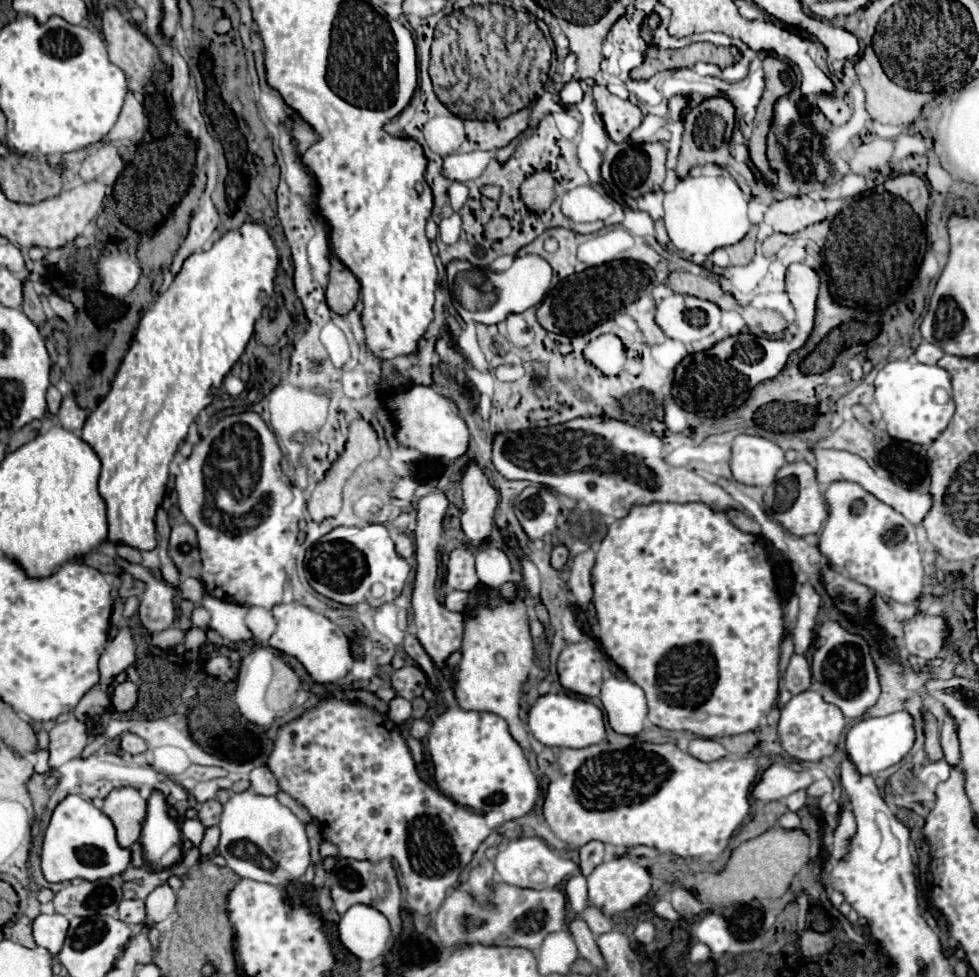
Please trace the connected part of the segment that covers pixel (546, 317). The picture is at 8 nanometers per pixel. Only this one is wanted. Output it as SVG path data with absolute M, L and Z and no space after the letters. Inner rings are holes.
M613 260L603 266L587 268L575 276L569 276L567 280L561 280L555 288L551 288L551 292L537 310L537 320L543 324L545 330L557 334L585 334L603 320L609 320L625 306L641 300L643 296L649 296L653 290L653 280L655 272L647 264L635 260Z

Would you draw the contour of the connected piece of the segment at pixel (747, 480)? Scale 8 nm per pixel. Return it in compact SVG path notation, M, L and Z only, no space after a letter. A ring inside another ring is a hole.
M739 434L733 440L729 466L733 478L741 484L767 486L783 464L785 452L771 440L749 434Z

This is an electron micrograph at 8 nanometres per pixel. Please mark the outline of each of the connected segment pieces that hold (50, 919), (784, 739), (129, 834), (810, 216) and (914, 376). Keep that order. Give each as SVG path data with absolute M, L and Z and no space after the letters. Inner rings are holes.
M39 914L33 922L33 938L37 946L47 948L51 954L59 954L69 920L63 914Z
M807 690L803 694L793 696L783 708L781 708L781 720L777 726L777 734L781 740L781 746L789 756L793 756L799 762L817 762L821 758L831 756L837 750L839 738L845 730L845 716L835 708L835 704L827 704L819 692Z
M115 788L109 792L103 804L103 812L117 828L117 840L123 848L129 848L139 840L141 826L147 814L147 802L135 788Z
M809 196L785 198L769 206L765 214L765 222L773 226L775 232L795 234L809 224L821 222L827 218L825 200L813 200Z
M921 342L915 350L915 356L919 362L895 360L879 370L875 378L875 402L883 412L883 422L887 426L889 436L893 436L895 440L907 440L913 444L929 446L955 416L953 384L943 368L927 366L937 364L943 356L943 350L939 346Z

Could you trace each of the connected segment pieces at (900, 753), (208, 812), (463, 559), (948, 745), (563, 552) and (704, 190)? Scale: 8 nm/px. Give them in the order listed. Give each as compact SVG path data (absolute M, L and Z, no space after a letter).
M895 712L883 718L873 720L861 720L855 726L847 730L845 738L845 754L855 764L859 774L877 774L893 764L897 764L913 746L915 732L913 732L913 720L907 712Z
M209 800L201 804L199 820L203 822L203 826L215 826L219 824L219 814L221 814L221 804L217 800Z
M455 548L449 554L447 562L447 576L445 584L453 590L473 590L479 584L479 578L475 574L475 558L465 548Z
M951 716L943 718L941 724L941 748L949 766L959 766L959 740L957 740L957 726Z
M557 544L557 546L553 548L553 552L551 552L551 566L553 566L555 570L561 570L561 568L565 566L565 562L567 562L567 556L569 556L567 548L565 548L563 544Z
M729 174L699 176L699 178L687 176L687 178L679 180L675 190L665 194L665 216L663 216L663 220L665 220L669 240L673 242L673 246L677 250L685 252L687 256L693 256L693 254L705 254L707 256L717 248L737 244L739 240L743 240L743 236L749 232L749 226L751 226L749 216L747 216L747 198Z

